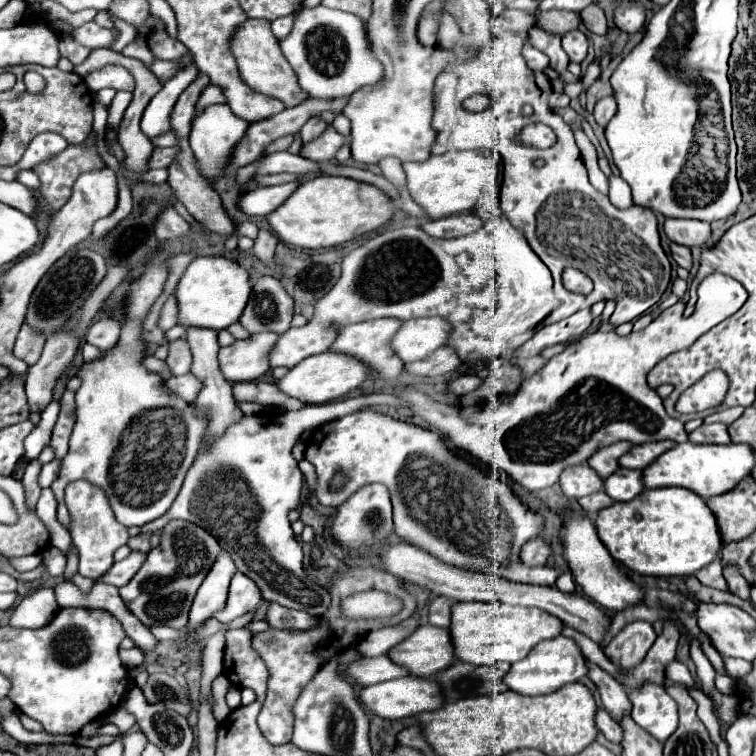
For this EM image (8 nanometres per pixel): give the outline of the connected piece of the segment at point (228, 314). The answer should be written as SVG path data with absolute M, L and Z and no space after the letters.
M198 256L186 268L182 280L178 282L176 296L178 296L178 310L180 310L180 324L190 326L196 324L200 328L222 330L230 324L238 322L242 310L250 298L250 274L238 262L226 256Z

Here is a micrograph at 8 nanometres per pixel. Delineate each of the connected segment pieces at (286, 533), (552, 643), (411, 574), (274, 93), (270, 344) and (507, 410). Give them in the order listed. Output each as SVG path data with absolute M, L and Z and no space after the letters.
M370 394L318 406L306 404L304 408L286 414L266 410L256 416L242 416L238 422L230 424L224 434L212 440L204 452L198 452L168 514L145 524L141 534L161 530L172 518L200 524L200 528L208 530L230 554L236 568L256 582L262 600L276 602L284 608L304 610L312 616L322 616L330 608L330 594L304 574L302 548L288 522L288 512L300 504L304 484L304 476L292 456L292 448L304 428L316 428L328 420L336 420L348 412L376 404L408 407L392 394Z
M558 636L552 640L546 640L544 644L538 644L524 660L512 664L508 676L504 678L504 682L508 684L510 690L518 692L518 694L550 694L560 690L566 684L578 682L580 678L584 678L588 674L588 666L584 660L584 654L580 650L580 646L576 644L574 638L568 636Z
M396 544L396 546L384 546L382 552L382 564L386 570L390 570L396 578L400 580L408 580L412 584L418 584L422 588L426 588L432 594L438 596L446 596L450 600L456 602L464 602L464 600L480 600L480 602L492 602L492 600L500 600L504 604L518 604L518 606L536 606L542 608L554 616L558 616L566 626L574 628L576 632L588 636L590 640L594 640L600 648L604 642L604 636L610 630L610 622L612 618L606 614L604 608L600 608L598 604L594 604L592 600L588 600L586 596L580 596L576 592L560 592L556 586L538 586L538 584L520 584L520 582L510 582L504 580L502 576L494 576L494 574L484 574L484 572L472 572L472 570L462 570L450 564L444 564L442 560L418 550L412 544Z
M250 18L244 24L240 24L240 28L236 30L236 36L232 38L232 54L236 56L240 78L252 90L262 92L270 98L282 100L286 106L302 104L308 98L308 94L300 88L292 66L288 64L288 60L280 52L280 44L278 44L276 36L272 34L268 20L252 20Z
M264 332L246 340L236 340L232 346L220 348L220 370L228 382L250 382L270 370L268 354L272 352L278 334Z
M724 274L706 276L700 282L700 290L704 290L706 294L702 296L702 300L698 300L694 314L688 318L682 318L682 308L678 308L676 304L672 308L662 310L660 316L654 318L640 332L630 332L628 336L616 336L614 332L598 330L594 334L584 336L582 340L568 342L568 348L562 354L550 358L550 362L540 372L536 372L530 380L522 382L522 386L514 392L510 404L494 402L494 412L488 406L484 406L484 410L476 406L454 408L448 404L434 402L426 394L414 390L396 390L396 396L410 402L410 410L414 414L420 414L426 422L430 422L442 434L446 434L446 438L452 440L450 442L452 448L460 448L482 462L490 462L494 468L508 474L528 490L542 490L556 484L564 468L586 464L588 456L620 440L626 440L630 444L646 444L646 442L660 442L660 440L686 442L688 434L684 430L684 424L666 414L662 406L662 398L656 394L656 390L648 386L646 376L660 360L664 360L672 352L684 350L686 346L694 344L694 340L700 334L708 332L712 326L726 320L746 300L746 292L742 284Z

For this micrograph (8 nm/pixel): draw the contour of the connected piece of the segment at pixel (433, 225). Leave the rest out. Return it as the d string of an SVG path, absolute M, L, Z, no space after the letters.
M460 214L460 216L440 218L440 220L428 220L422 226L422 230L426 234L430 234L432 238L460 238L460 236L480 230L482 226L484 226L484 222L478 216Z

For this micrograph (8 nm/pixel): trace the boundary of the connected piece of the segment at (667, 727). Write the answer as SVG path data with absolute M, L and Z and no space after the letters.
M644 682L638 690L632 690L630 700L634 704L632 718L638 726L650 732L656 740L666 742L678 728L678 704L668 696L666 688L654 682Z

